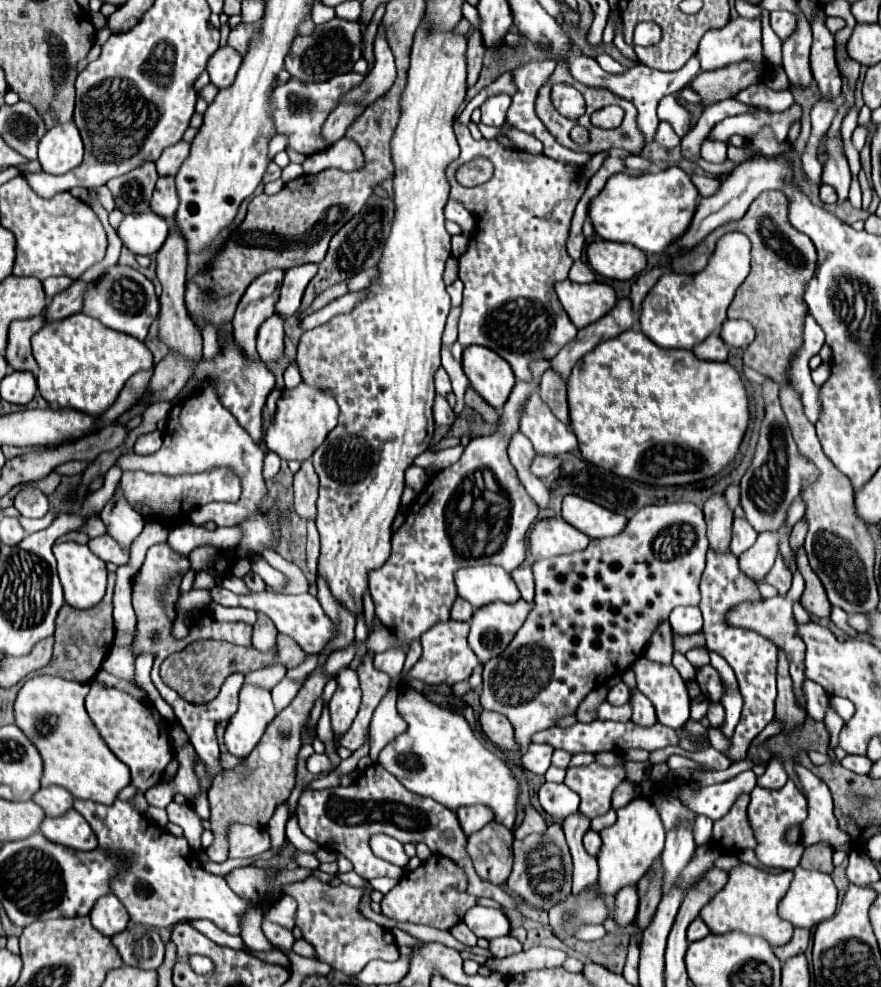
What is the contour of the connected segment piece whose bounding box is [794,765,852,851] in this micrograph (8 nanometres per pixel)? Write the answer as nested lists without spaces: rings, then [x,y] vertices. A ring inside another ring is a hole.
[[[796,765],[794,771],[808,799],[808,817],[802,823],[802,843],[808,847],[818,841],[828,841],[834,849],[852,851],[848,835],[840,833],[836,817],[832,813],[830,789],[820,779],[816,779],[806,767]]]

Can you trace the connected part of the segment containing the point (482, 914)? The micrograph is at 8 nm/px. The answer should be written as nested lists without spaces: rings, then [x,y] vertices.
[[[476,905],[466,913],[464,923],[470,927],[470,931],[476,937],[484,937],[488,941],[510,933],[510,923],[502,909],[488,909],[488,907]]]

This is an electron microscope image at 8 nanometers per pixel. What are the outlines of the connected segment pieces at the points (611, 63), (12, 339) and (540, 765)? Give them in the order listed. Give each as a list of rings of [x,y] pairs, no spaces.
[[[598,55],[596,61],[600,63],[600,67],[602,67],[606,73],[624,73],[626,69],[630,69],[630,67],[624,67],[624,65],[620,65],[618,61],[614,61],[610,55]]]
[[[32,317],[26,321],[14,321],[8,331],[8,347],[6,361],[14,371],[34,371],[36,361],[32,357],[30,337],[44,327],[44,317]]]
[[[532,743],[528,753],[522,755],[522,759],[520,759],[522,769],[526,769],[526,771],[530,771],[534,775],[544,775],[548,771],[548,767],[550,767],[552,751],[554,749],[550,745],[546,745],[546,743],[542,743],[542,745]]]

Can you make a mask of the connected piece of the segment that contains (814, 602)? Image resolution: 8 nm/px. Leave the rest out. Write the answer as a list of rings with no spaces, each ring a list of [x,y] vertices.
[[[800,547],[796,551],[796,561],[798,561],[798,571],[802,573],[804,581],[806,581],[806,589],[802,593],[802,607],[810,613],[810,615],[816,615],[816,617],[830,617],[830,611],[832,611],[832,605],[826,597],[826,591],[818,579],[818,575],[812,571],[812,567],[808,565],[808,557],[806,557],[806,551]]]

